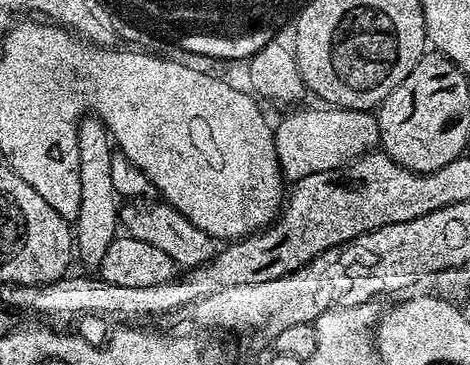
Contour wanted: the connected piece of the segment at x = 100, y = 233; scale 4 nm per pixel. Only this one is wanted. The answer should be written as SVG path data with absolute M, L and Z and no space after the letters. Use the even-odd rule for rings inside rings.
M85 115L80 119L78 129L78 215L74 222L74 253L85 265L85 270L99 270L102 255L106 255L110 243L118 236L121 224L121 198L116 196L116 188L110 176L110 163L114 156L114 142L108 136L108 128L95 115Z

